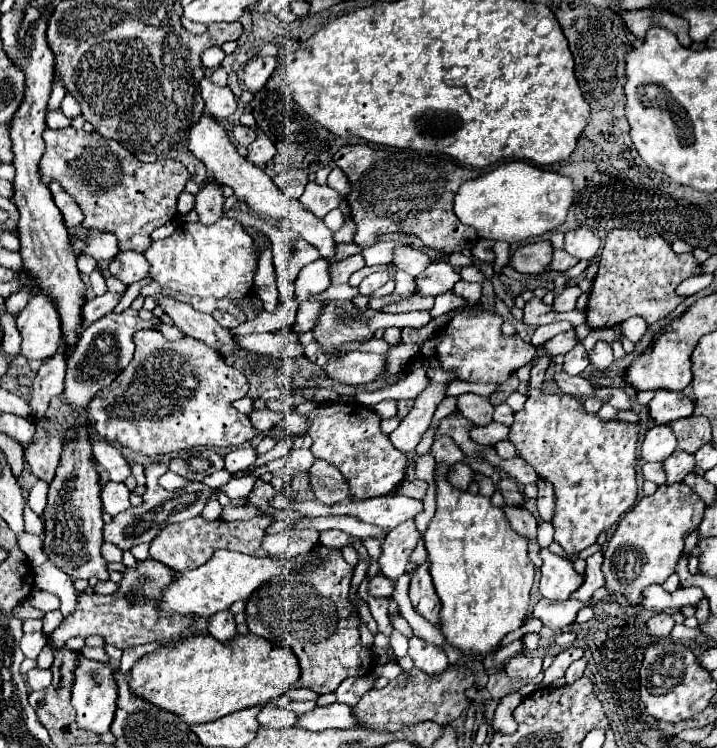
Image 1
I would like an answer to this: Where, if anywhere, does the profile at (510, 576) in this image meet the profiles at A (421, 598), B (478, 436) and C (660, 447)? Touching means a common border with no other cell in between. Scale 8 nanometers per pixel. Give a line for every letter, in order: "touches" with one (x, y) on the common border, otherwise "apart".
A: touches (436, 592)
B: apart
C: apart

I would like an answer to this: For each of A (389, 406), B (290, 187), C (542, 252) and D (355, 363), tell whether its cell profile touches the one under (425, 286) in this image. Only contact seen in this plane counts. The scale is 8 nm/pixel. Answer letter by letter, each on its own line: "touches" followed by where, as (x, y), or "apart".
A: apart
B: apart
C: apart
D: apart

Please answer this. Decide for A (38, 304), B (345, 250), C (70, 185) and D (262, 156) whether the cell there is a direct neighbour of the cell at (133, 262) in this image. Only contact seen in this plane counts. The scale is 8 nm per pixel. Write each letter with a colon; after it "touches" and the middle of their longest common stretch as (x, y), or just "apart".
A: apart
B: apart
C: touches (132, 250)
D: apart

